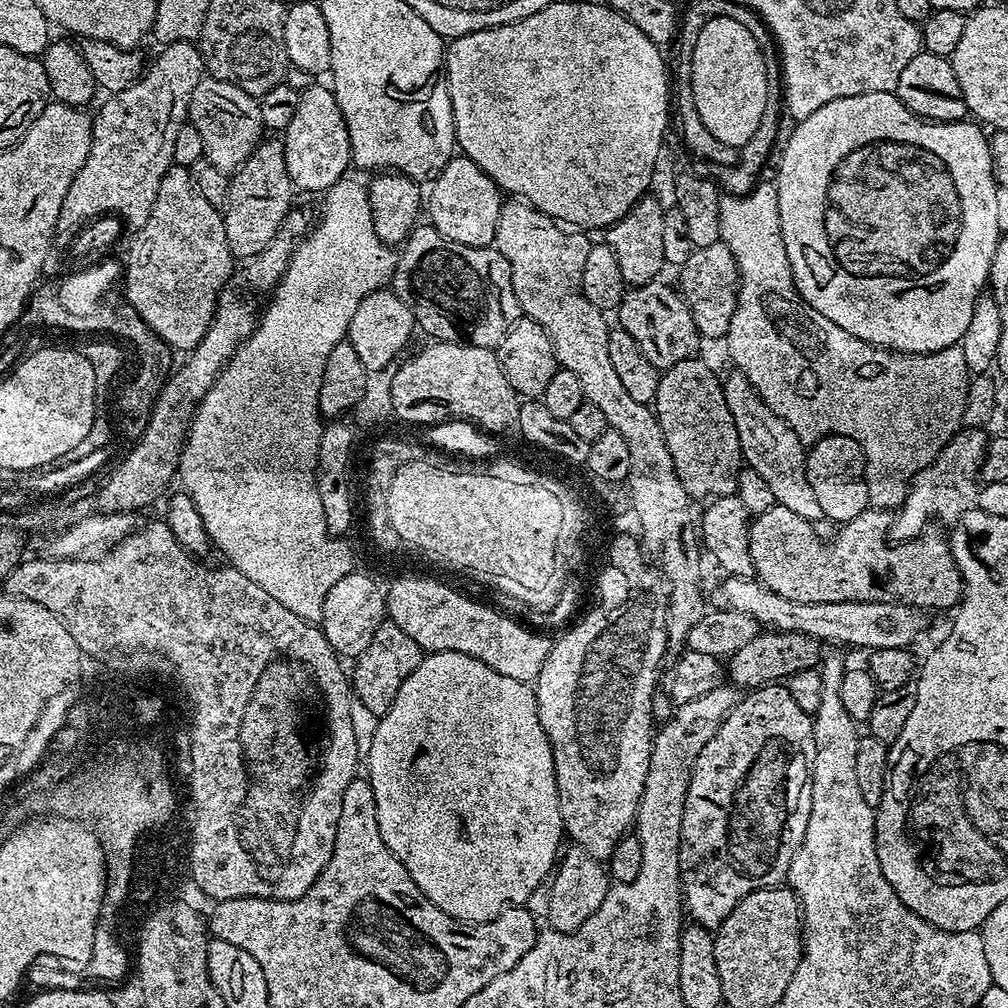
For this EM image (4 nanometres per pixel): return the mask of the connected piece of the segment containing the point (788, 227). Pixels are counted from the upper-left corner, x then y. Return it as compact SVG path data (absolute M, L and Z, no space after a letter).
M891 92L858 94L826 102L822 110L814 110L810 118L799 121L795 127L784 144L784 153L780 156L780 173L774 177L774 183L782 226L782 242L786 242L786 258L790 258L792 277L800 297L810 306L814 306L818 314L830 318L834 326L842 326L846 334L867 344L875 344L878 348L894 352L937 352L959 345L966 334L966 326L970 326L976 300L989 283L994 250L1002 235L1001 193L996 183L996 171L992 169L992 145L985 129L968 118L947 122L923 120Z

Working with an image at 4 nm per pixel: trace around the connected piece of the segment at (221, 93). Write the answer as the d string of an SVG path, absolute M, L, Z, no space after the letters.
M205 76L195 86L190 98L188 107L189 123L195 126L199 134L202 135L202 142L205 149L205 159L212 165L217 166L218 170L226 173L233 173L250 156L250 154L262 142L264 136L264 123L261 118L261 108L257 97L246 94L240 87L234 86L225 80L214 79Z

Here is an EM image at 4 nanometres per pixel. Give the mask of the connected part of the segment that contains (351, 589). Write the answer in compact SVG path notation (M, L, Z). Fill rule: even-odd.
M354 570L341 578L334 586L330 586L330 594L326 594L326 602L322 602L322 618L318 627L324 633L326 642L341 658L355 658L370 646L370 638L374 638L374 630L386 618L386 592L372 576L360 570Z

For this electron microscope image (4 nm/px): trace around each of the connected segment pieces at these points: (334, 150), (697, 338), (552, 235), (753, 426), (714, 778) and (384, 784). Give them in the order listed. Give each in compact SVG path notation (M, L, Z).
M313 82L311 86L301 91L298 98L298 111L294 113L294 119L290 126L282 133L284 142L284 157L286 158L286 174L290 174L293 189L304 192L317 192L323 194L328 191L334 182L345 179L347 168L352 164L352 151L350 150L350 134L346 130L346 122L342 118L342 110L338 106L336 96L331 87Z
M660 283L643 284L640 288L629 287L618 309L618 315L620 315L618 324L626 330L626 334L630 334L630 338L634 338L634 342L638 342L638 350L646 354L646 362L663 370L683 360L693 359L697 355L696 347L702 344L702 337L698 326L694 324L694 314L690 314L690 306L683 296L673 285L671 288L668 284Z
M508 198L500 205L494 246L510 266L511 295L520 303L524 311L521 313L546 330L554 346L557 365L578 374L585 401L606 414L609 429L618 434L622 434L622 430L658 430L660 422L655 411L647 404L634 402L634 398L626 394L610 363L610 324L604 321L607 320L605 313L596 309L582 290L582 270L590 247L590 240L584 236L587 235L583 231L569 230L531 204Z
M735 370L723 377L726 406L730 406L730 414L734 418L734 430L738 430L738 442L743 463L749 468L758 470L763 480L770 486L770 494L774 494L776 503L786 506L786 510L794 510L798 518L806 518L813 522L825 519L822 506L818 506L818 497L810 487L810 478L806 478L806 446L794 434L794 430L750 386L744 375Z
M773 682L749 691L733 708L732 712L718 726L714 738L702 746L702 754L698 754L696 765L692 767L692 777L688 792L684 795L684 813L680 827L680 887L682 889L682 904L692 915L691 919L702 927L715 930L720 923L750 894L759 888L779 888L788 879L790 862L794 862L794 854L802 846L802 838L806 834L806 822L810 822L810 806L812 805L812 759L816 753L813 717L808 716L797 706L794 698L790 698L787 687L783 683Z
M429 652L423 662L402 682L402 690L398 690L398 698L386 710L386 714L378 719L378 730L374 730L374 742L370 745L370 754L366 757L368 772L366 779L371 782L376 803L378 830L382 842L398 857L402 866L414 878L418 890L438 906L446 914L465 924L481 924L492 920L505 909L522 906L527 903L530 894L539 884L545 883L553 875L561 855L560 839L566 833L562 822L562 810L558 802L558 786L554 774L554 758L552 747L540 725L536 709L535 691L525 681L506 678L506 674L498 674L486 662L461 652Z

